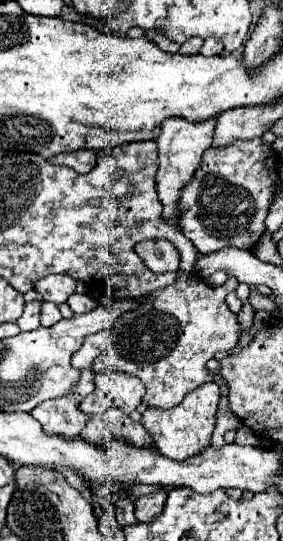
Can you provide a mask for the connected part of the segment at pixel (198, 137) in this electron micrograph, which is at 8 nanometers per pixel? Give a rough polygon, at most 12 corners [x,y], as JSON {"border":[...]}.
{"border":[[168,119],[156,175],[164,219],[212,145],[214,119]]}

